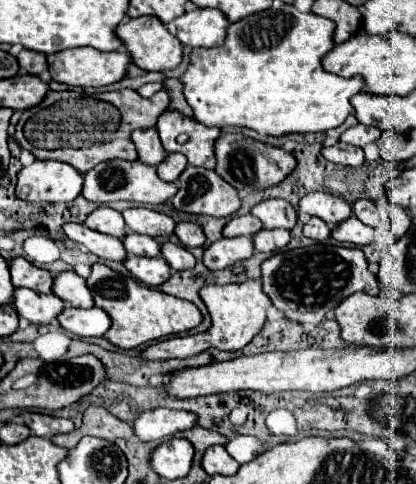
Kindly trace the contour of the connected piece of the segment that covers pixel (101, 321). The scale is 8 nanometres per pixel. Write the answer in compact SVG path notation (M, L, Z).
M66 306L66 310L58 316L58 322L64 330L68 330L80 338L104 336L112 324L110 316L106 312L102 312L98 306L88 308L88 310Z

